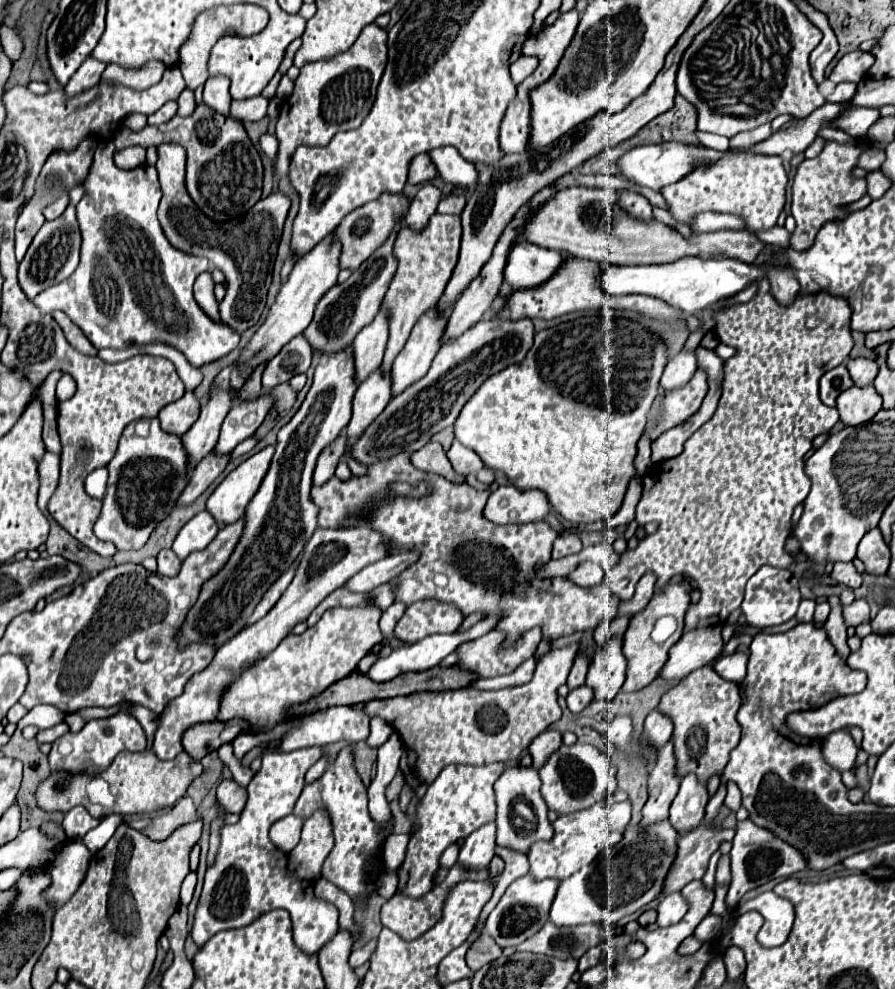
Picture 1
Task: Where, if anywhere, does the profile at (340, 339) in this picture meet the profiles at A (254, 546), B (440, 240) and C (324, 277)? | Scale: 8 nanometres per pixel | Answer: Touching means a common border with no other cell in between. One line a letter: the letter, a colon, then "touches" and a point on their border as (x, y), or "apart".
A: touches (339, 351)
B: touches (394, 269)
C: touches (315, 307)

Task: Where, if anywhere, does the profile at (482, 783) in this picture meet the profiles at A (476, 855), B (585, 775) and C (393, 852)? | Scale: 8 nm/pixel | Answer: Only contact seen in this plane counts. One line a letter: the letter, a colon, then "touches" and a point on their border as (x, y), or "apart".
A: touches (478, 828)
B: apart
C: touches (405, 853)

